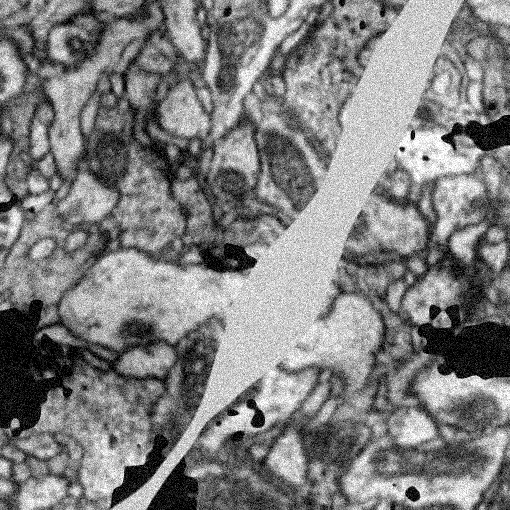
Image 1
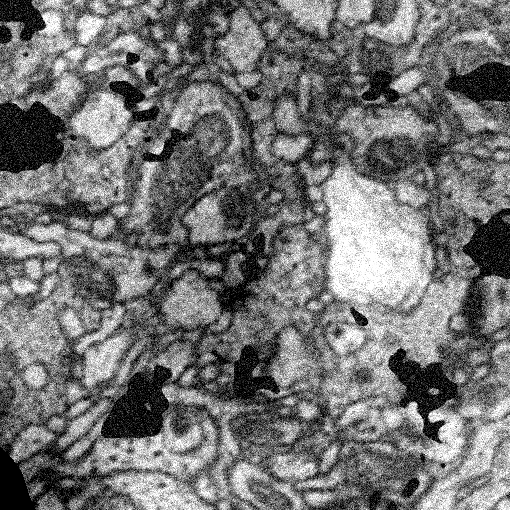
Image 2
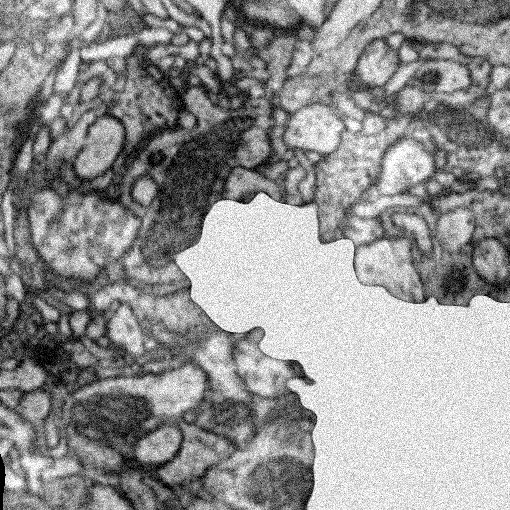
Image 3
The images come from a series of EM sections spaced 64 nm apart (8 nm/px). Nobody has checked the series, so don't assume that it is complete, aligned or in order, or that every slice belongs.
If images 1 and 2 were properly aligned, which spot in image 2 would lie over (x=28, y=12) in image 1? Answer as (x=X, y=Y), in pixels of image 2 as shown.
(x=174, y=472)

